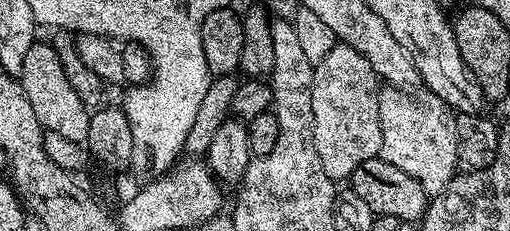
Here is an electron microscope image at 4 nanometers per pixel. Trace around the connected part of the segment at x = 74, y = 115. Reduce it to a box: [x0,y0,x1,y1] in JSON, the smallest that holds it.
[20,41,92,144]

